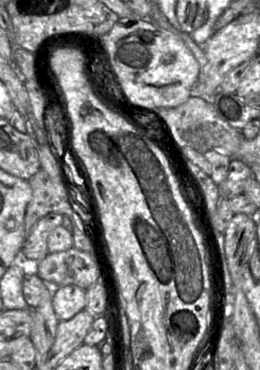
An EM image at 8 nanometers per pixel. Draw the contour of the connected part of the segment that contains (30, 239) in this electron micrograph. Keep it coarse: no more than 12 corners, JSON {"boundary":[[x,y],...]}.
{"boundary":[[48,213],[32,227],[20,252],[40,260],[49,252],[47,238],[64,216]]}

